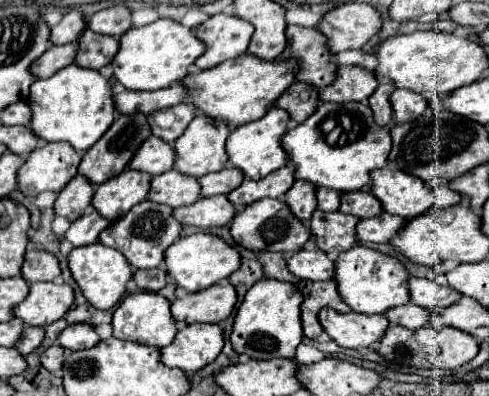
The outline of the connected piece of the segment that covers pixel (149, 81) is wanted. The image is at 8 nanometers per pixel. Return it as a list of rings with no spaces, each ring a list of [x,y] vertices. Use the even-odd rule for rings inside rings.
[[[159,18],[147,26],[131,28],[127,34],[121,36],[121,48],[113,66],[113,78],[121,82],[127,90],[159,90],[167,88],[173,82],[181,82],[189,74],[189,66],[203,56],[207,50],[205,42],[199,40],[191,28],[183,24]]]

